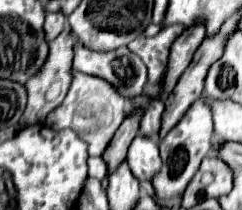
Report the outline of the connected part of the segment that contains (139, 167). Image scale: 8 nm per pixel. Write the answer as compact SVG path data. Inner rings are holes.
M138 134L130 146L130 170L138 180L150 182L150 178L158 172L158 166L162 166L162 160L156 140Z

